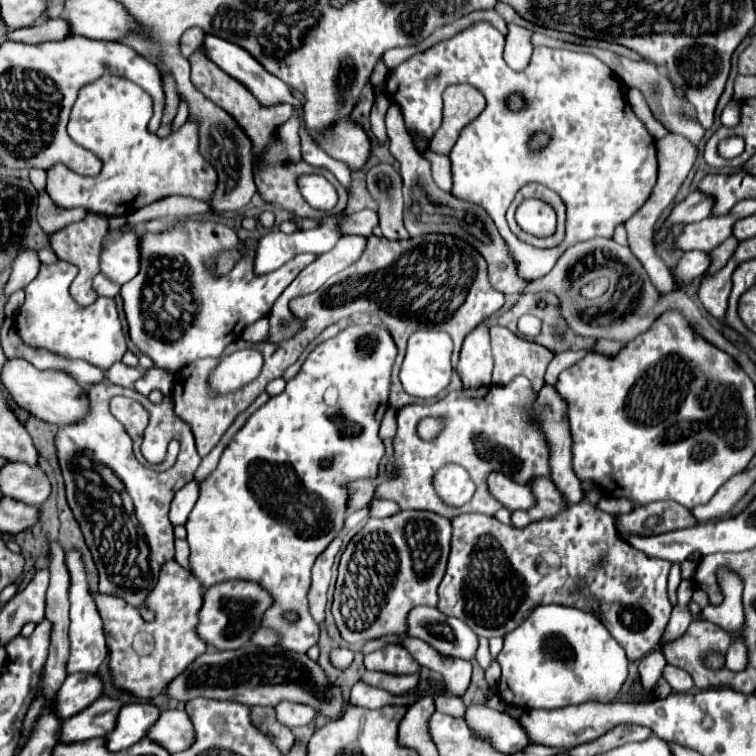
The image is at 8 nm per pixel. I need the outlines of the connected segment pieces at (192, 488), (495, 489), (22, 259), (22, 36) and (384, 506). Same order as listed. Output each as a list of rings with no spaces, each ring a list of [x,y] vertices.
[[[192,480],[174,496],[172,506],[170,506],[170,522],[174,526],[186,524],[196,500],[198,500],[198,482]]]
[[[492,472],[488,476],[488,490],[508,510],[526,510],[528,506],[532,506],[530,488],[514,482],[512,478],[508,478],[502,472]]]
[[[30,248],[20,250],[20,254],[14,260],[14,270],[12,270],[10,282],[6,286],[6,294],[12,294],[14,290],[26,286],[38,274],[38,268],[40,268],[38,252],[30,250]]]
[[[42,20],[36,26],[28,28],[18,28],[6,34],[8,40],[12,42],[22,42],[22,44],[42,44],[50,40],[62,40],[68,36],[68,22],[66,20]]]
[[[372,498],[372,502],[368,504],[368,516],[370,518],[386,518],[400,512],[400,508],[396,506],[396,502],[384,500],[384,498]]]

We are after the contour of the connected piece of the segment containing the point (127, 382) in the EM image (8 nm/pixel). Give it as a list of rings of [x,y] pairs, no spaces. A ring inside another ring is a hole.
[[[116,362],[112,364],[108,370],[104,370],[104,378],[110,382],[110,384],[116,384],[116,386],[126,386],[130,388],[138,378],[142,376],[142,372],[138,368],[130,368],[122,362]]]

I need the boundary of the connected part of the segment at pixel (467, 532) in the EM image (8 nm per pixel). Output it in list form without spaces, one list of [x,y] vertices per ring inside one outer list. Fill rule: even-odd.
[[[586,490],[580,502],[568,504],[556,516],[542,518],[524,528],[506,526],[494,516],[486,514],[460,514],[452,518],[452,552],[448,558],[446,576],[438,588],[438,610],[460,618],[478,636],[484,638],[506,636],[516,626],[520,626],[534,608],[542,604],[562,604],[580,610],[592,610],[616,638],[616,642],[626,650],[628,660],[644,658],[660,644],[664,628],[670,620],[672,604],[668,600],[666,584],[672,562],[650,558],[622,540],[614,530],[614,516],[598,508],[600,498],[600,490]]]

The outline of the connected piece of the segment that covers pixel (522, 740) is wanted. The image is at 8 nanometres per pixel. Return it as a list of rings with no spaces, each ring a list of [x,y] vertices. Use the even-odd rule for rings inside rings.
[[[470,704],[464,720],[474,738],[488,742],[502,754],[514,754],[528,744],[528,736],[520,730],[516,718],[506,712],[492,710],[486,704]]]

